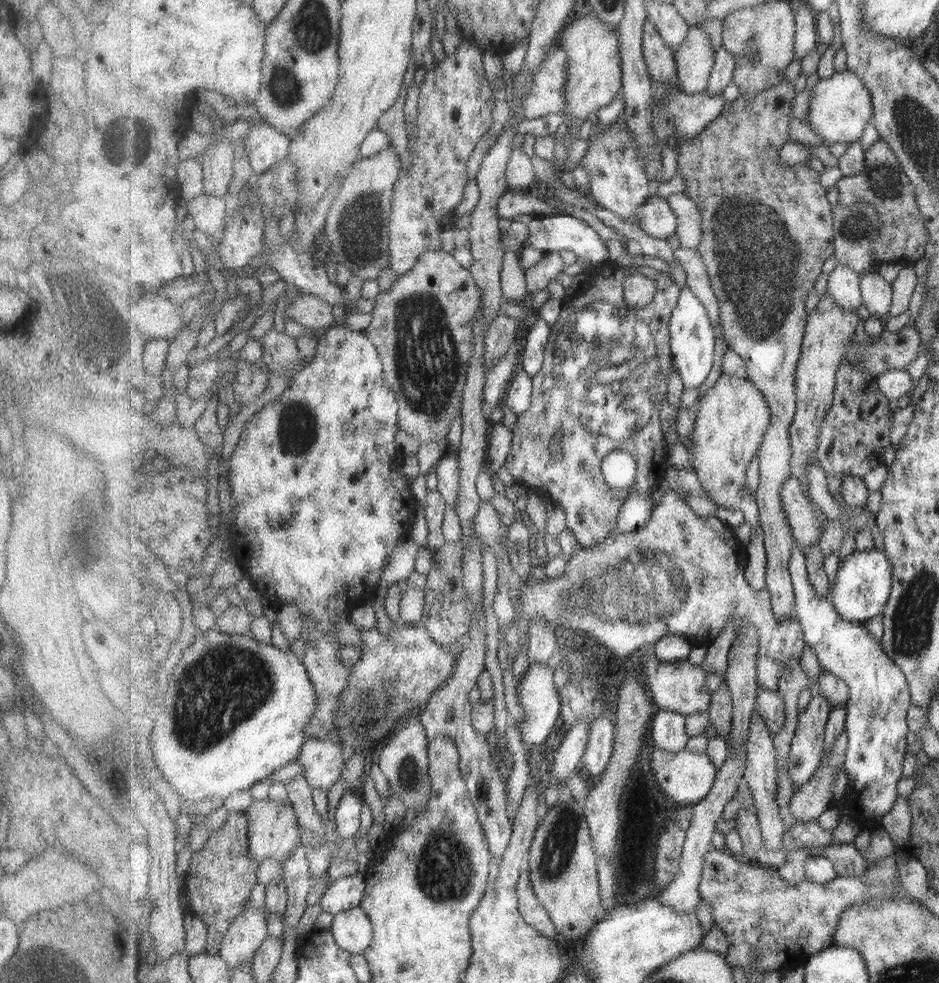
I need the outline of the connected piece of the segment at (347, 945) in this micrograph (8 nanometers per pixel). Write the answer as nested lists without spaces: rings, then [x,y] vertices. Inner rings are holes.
[[[361,905],[336,913],[329,930],[337,944],[351,955],[364,955],[373,945],[374,924]]]

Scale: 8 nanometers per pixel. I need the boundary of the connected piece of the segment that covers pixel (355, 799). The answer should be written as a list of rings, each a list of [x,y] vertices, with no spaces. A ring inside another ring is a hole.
[[[344,792],[335,810],[335,824],[342,838],[354,837],[361,828],[361,808],[364,799],[360,793]]]

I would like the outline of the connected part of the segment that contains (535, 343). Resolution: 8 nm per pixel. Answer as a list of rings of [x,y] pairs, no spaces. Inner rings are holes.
[[[539,319],[531,332],[525,332],[525,345],[521,356],[522,370],[531,378],[537,376],[544,364],[545,352],[549,344],[552,326]]]

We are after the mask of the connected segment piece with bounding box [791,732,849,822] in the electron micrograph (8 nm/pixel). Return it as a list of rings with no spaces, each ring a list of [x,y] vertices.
[[[845,732],[837,738],[832,752],[822,758],[821,766],[813,778],[794,791],[791,797],[791,814],[797,818],[797,821],[815,821],[825,810],[831,808],[833,781],[836,772],[846,770],[848,745],[848,733]]]

